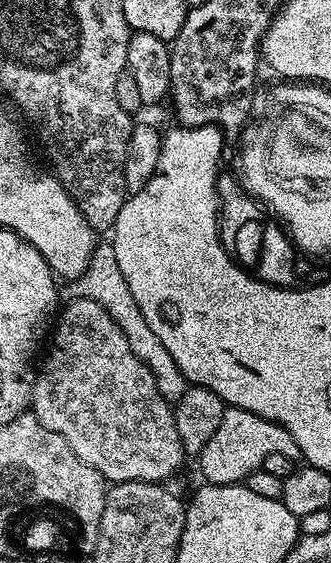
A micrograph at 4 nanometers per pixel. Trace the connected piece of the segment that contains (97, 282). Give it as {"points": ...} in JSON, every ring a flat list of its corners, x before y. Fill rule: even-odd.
{"points":[[96,246,90,265,85,269,82,277,74,280,73,287,79,290,76,292,80,296,99,300,100,305,109,313,109,317,113,317,113,321,117,321,117,325,121,325,121,329,125,333,125,341,129,341,129,349,133,349,133,353,137,353,137,357,141,357,141,361,149,369,149,373,153,373,153,377,157,381,157,389,161,389,161,397,165,397,172,405,181,401,181,397,189,386,187,378,177,369,177,363,173,361,173,357,169,357,169,353,165,349,165,345,161,345,157,333,153,333,153,329,149,329,145,317,141,317,141,309,137,309,137,301,133,301,133,293,129,293,129,284,125,282,125,273,121,273,121,265,117,265,117,253,114,246]]}

